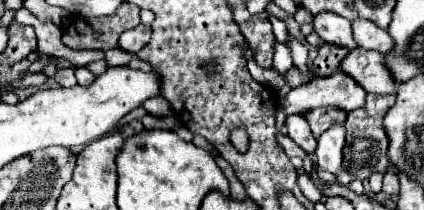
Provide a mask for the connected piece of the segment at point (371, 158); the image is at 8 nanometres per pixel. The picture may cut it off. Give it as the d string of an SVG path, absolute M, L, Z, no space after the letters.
M368 94L366 104L362 108L356 108L354 112L348 112L346 118L346 146L344 146L344 164L350 168L350 172L358 180L368 180L372 172L384 172L388 170L388 140L384 132L384 116L388 108L394 104L396 96L378 96Z

